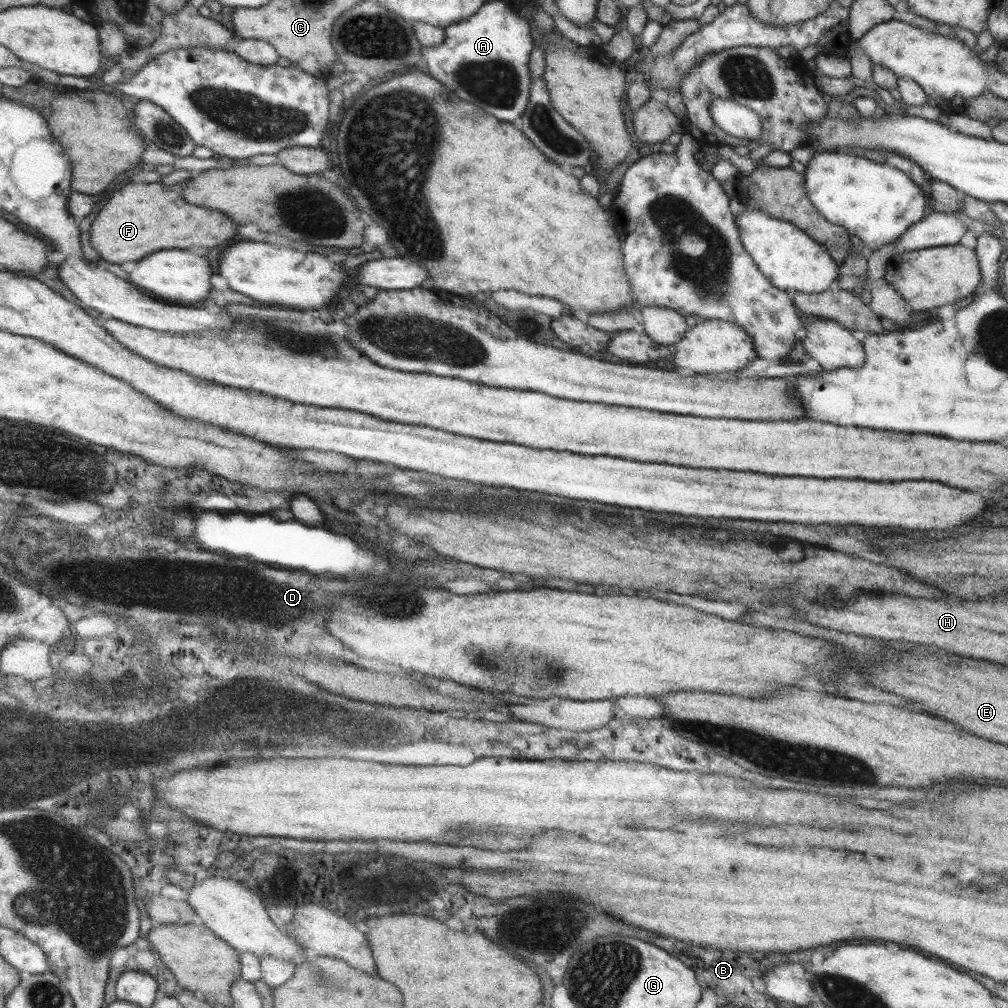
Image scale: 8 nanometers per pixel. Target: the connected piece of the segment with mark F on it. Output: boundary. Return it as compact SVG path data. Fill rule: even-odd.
M133 184L131 190L131 204L133 206L141 206L147 210L129 210L129 186L125 186L125 190L119 190L113 194L113 198L109 200L109 204L99 212L97 220L93 222L93 242L97 252L113 264L121 264L127 260L143 260L147 254L157 252L157 250L167 250L167 248L189 248L189 246L201 246L201 248L211 248L217 244L229 244L235 238L235 224L221 212L215 210L207 210L201 206L193 206L193 204L185 204L181 198L181 186L174 184L167 186L161 184Z

